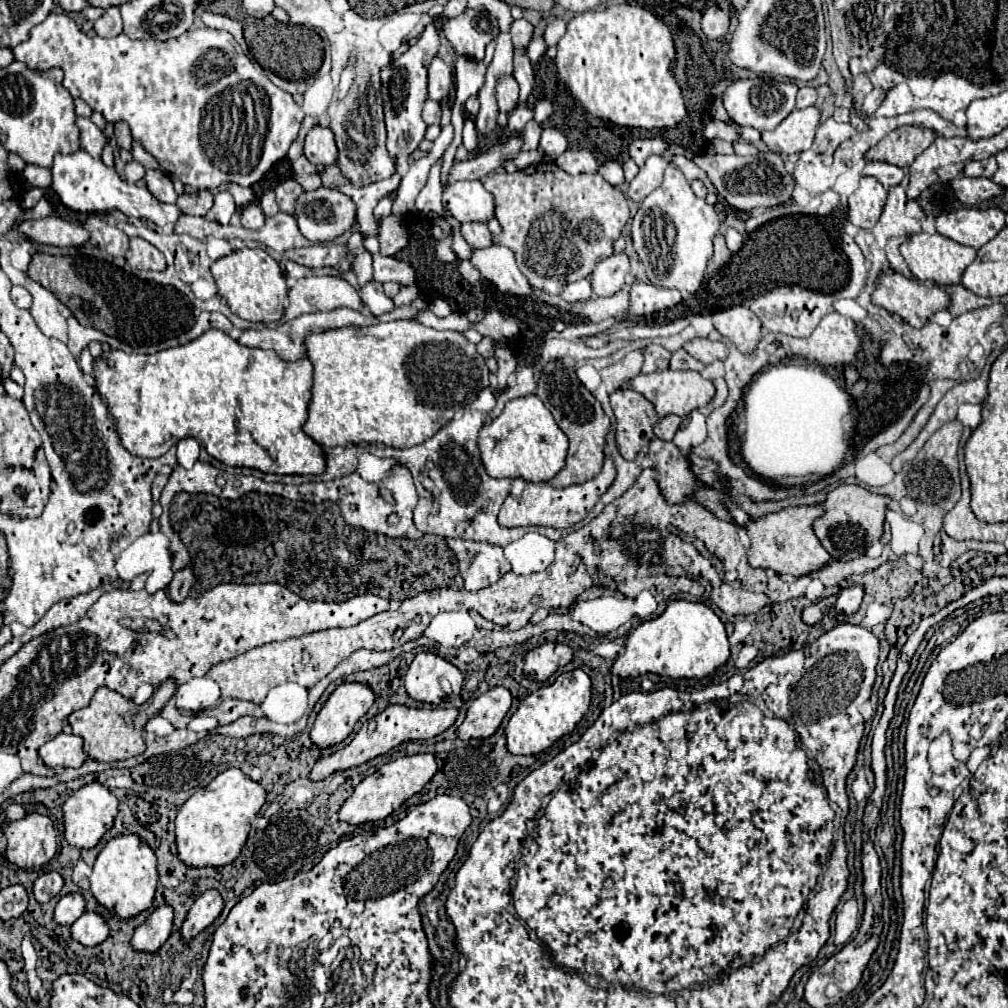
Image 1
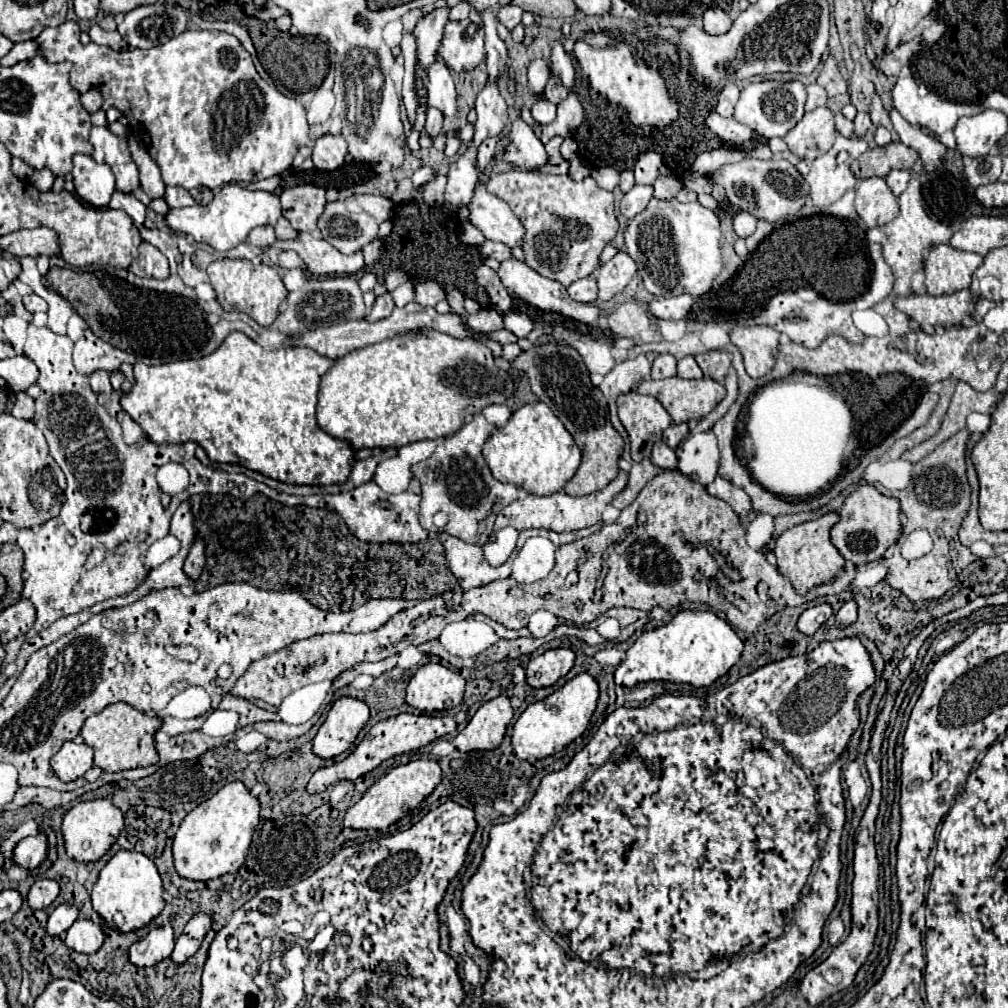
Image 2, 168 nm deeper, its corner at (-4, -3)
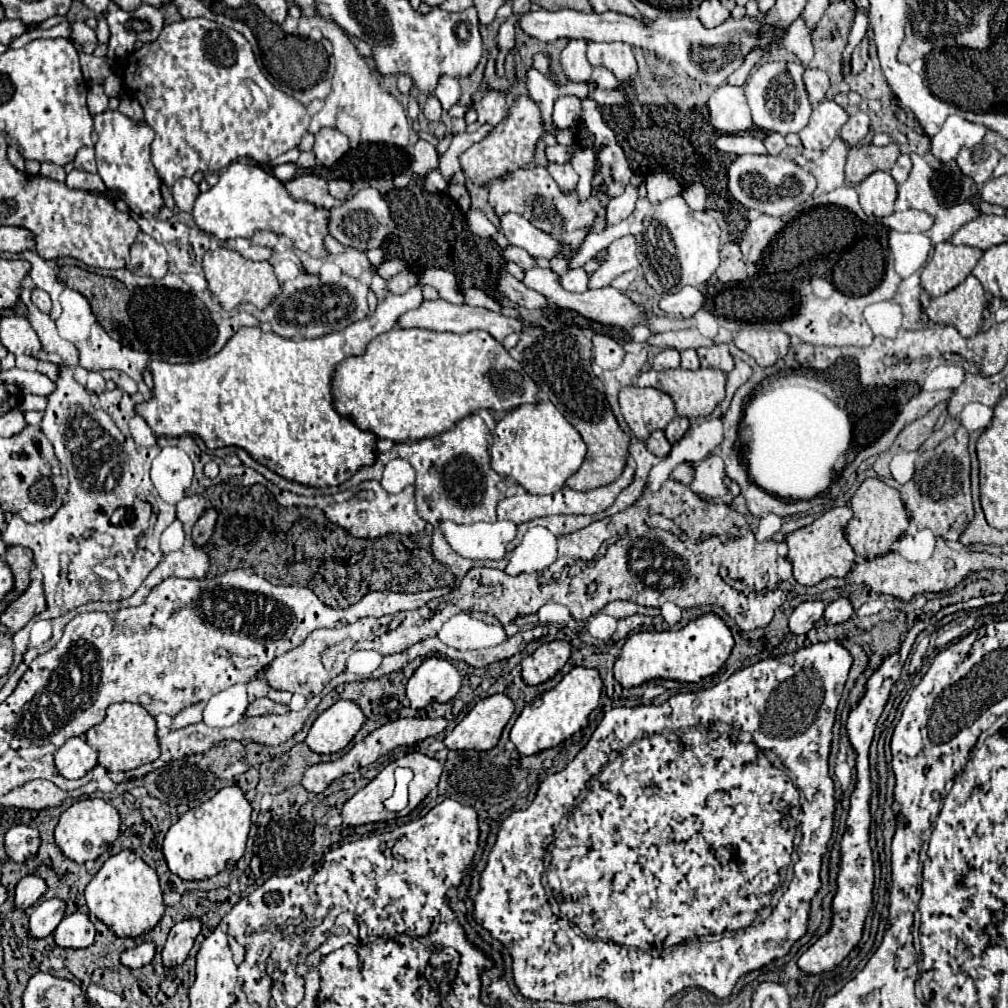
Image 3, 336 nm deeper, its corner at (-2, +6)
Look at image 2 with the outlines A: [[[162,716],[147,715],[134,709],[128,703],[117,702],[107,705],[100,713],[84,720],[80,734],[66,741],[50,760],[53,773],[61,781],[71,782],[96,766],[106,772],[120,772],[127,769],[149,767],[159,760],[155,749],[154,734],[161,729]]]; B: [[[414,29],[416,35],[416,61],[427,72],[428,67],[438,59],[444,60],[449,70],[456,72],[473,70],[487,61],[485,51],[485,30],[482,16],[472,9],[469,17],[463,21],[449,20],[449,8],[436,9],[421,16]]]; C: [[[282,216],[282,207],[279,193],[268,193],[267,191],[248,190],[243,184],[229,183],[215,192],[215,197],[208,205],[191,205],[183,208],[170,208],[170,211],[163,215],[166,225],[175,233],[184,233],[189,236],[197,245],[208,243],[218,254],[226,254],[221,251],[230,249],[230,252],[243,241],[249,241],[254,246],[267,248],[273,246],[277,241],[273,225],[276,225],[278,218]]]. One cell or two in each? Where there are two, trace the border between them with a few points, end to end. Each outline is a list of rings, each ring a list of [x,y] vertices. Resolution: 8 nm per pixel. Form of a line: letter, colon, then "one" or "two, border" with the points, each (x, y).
A: two, border (78, 737), (92, 749), (93, 764)
B: two, border (449, 20), (443, 26), (441, 41), (436, 50), (438, 58)
C: two, border (272, 225), (261, 224), (256, 226), (247, 235), (247, 239)

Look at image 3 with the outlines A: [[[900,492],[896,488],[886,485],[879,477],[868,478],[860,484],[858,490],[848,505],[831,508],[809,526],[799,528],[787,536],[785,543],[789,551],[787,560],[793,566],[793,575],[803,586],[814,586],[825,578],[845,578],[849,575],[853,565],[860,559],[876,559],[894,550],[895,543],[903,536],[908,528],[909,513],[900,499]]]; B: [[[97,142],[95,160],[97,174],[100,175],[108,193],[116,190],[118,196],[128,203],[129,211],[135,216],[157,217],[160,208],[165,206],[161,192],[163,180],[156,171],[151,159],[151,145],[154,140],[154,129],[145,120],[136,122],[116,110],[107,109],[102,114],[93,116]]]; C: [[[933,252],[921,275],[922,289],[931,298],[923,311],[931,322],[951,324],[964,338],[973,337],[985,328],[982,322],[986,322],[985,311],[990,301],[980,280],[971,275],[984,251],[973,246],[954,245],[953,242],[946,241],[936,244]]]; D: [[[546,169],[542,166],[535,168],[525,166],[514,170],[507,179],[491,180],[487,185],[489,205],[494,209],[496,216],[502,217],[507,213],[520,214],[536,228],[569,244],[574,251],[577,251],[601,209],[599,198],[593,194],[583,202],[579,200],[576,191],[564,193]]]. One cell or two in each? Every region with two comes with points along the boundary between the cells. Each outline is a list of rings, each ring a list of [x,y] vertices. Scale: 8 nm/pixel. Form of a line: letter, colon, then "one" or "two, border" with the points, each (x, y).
A: two, border (848, 504), (853, 515), (847, 522), (844, 532), (847, 542), (858, 558)
B: one
C: two, border (971, 275), (968, 275), (947, 292), (931, 299)
D: one

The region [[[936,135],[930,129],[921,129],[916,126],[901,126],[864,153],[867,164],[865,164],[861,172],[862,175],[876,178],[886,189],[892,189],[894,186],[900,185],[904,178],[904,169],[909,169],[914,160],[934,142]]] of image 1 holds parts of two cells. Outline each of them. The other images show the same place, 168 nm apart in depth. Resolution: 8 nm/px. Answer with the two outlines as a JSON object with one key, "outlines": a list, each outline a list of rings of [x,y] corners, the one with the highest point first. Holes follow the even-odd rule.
{"outlines":[[[[901,126],[892,131],[875,146],[871,146],[864,158],[866,161],[888,162],[902,169],[909,169],[914,160],[934,142],[933,130],[916,126]]],[[[867,161],[863,171],[863,176],[872,176],[884,186],[886,189],[892,189],[894,186],[900,185],[904,178],[904,169],[888,164],[888,162]]]]}

